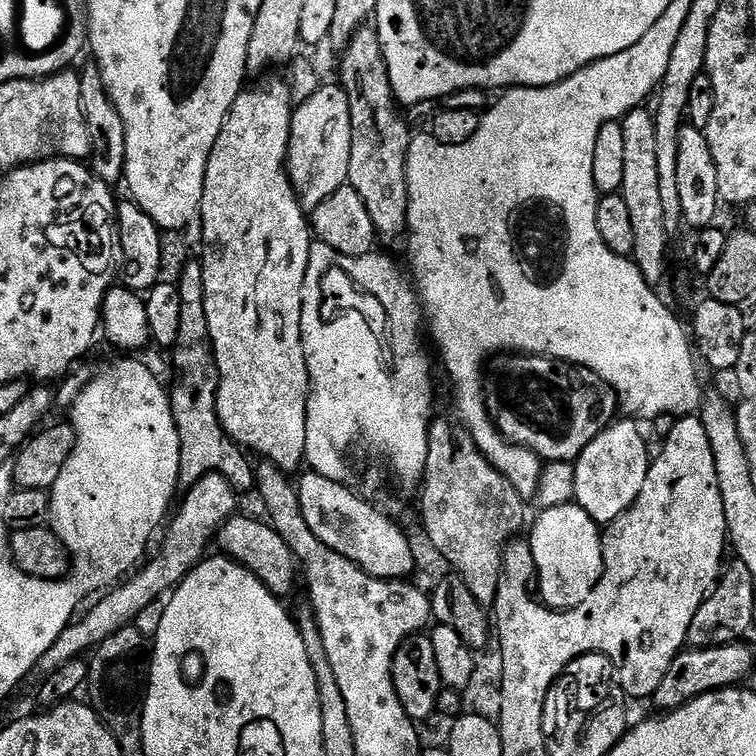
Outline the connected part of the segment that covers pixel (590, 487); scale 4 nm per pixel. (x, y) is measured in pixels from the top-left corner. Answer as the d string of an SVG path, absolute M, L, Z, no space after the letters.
M620 418L617 424L609 423L581 450L574 461L574 500L590 518L607 526L631 506L642 490L650 463L650 451L644 445L641 425L632 418Z

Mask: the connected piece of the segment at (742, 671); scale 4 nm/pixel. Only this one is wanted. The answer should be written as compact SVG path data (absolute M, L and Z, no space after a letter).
M720 642L715 646L700 646L704 648L685 647L676 653L672 659L672 665L666 670L662 682L658 682L655 692L652 693L650 700L660 707L660 710L671 710L680 708L687 700L693 700L701 696L703 692L713 692L718 688L731 688L744 682L744 679L752 672L752 652L741 642Z

